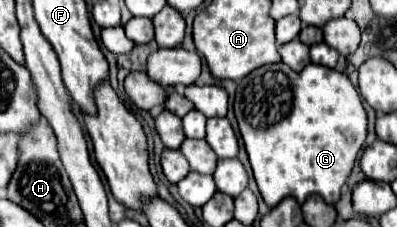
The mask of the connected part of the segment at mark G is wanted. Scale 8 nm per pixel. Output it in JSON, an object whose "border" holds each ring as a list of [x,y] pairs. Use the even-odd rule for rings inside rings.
{"border":[[[282,61],[264,65],[238,83],[234,113],[254,179],[268,207],[276,207],[284,197],[294,197],[298,203],[304,203],[310,195],[320,195],[330,205],[340,199],[340,189],[366,141],[366,111],[358,91],[344,73],[316,63],[310,63],[302,73],[290,71]]]}

